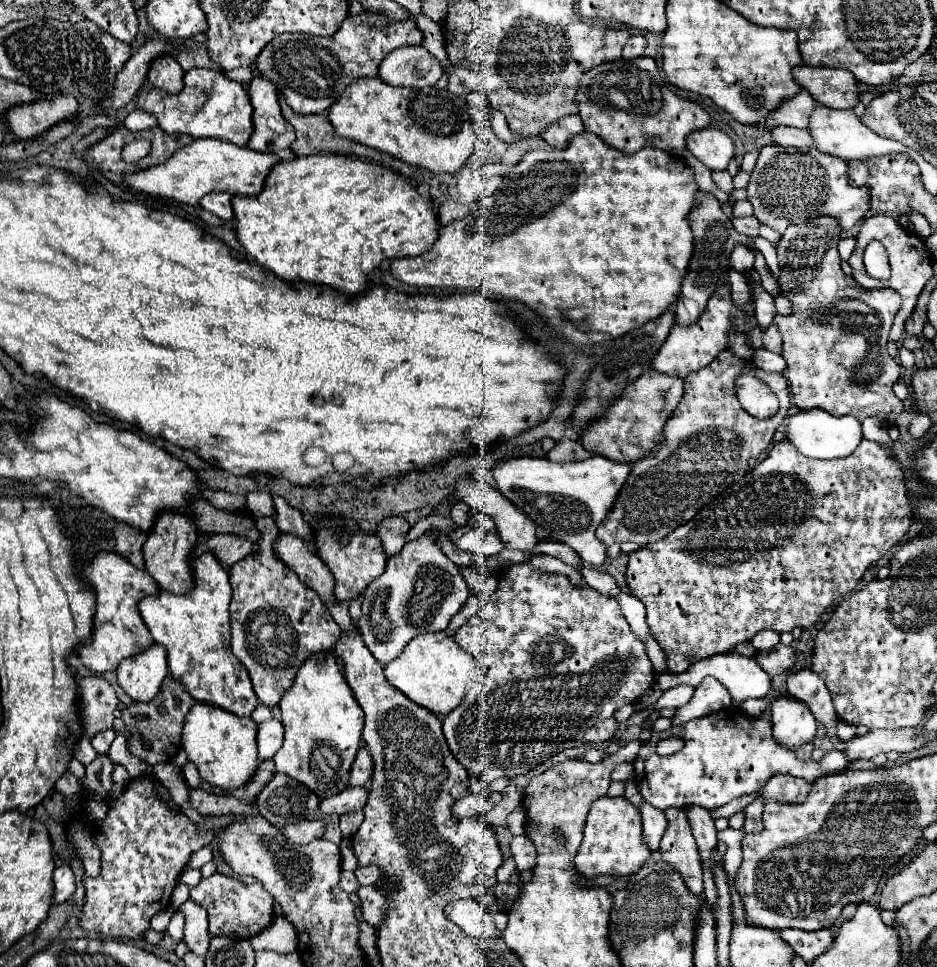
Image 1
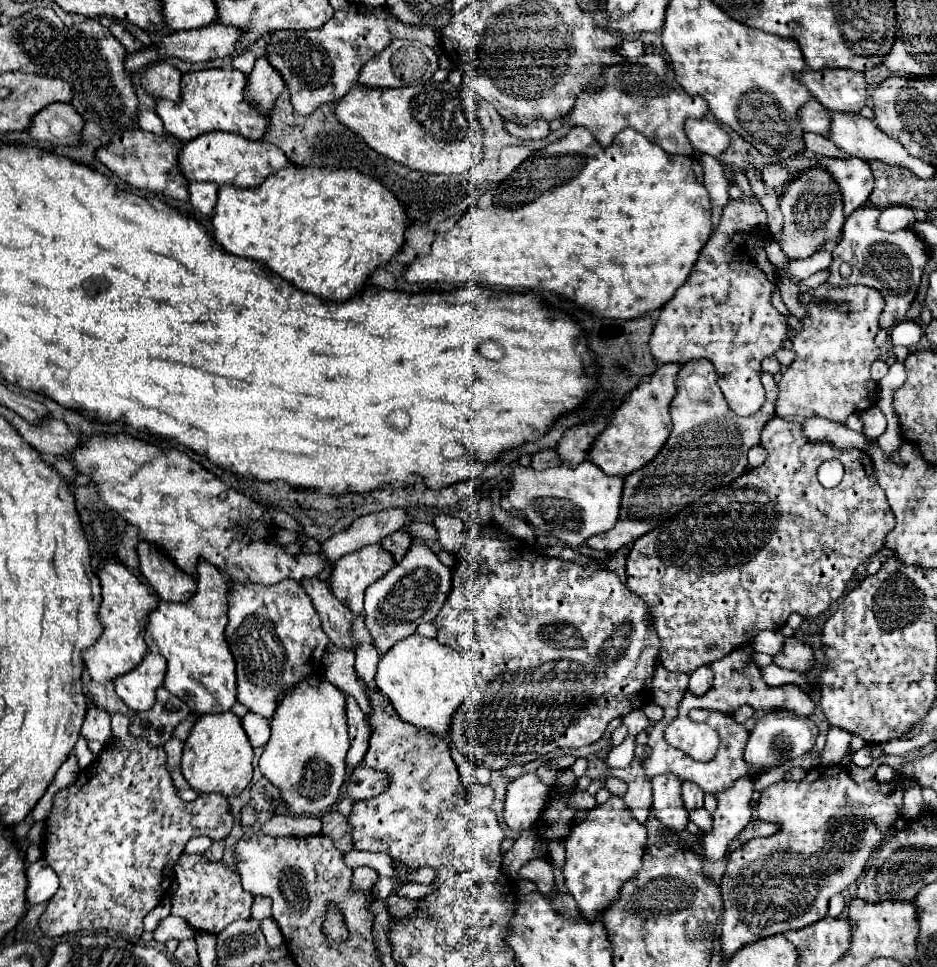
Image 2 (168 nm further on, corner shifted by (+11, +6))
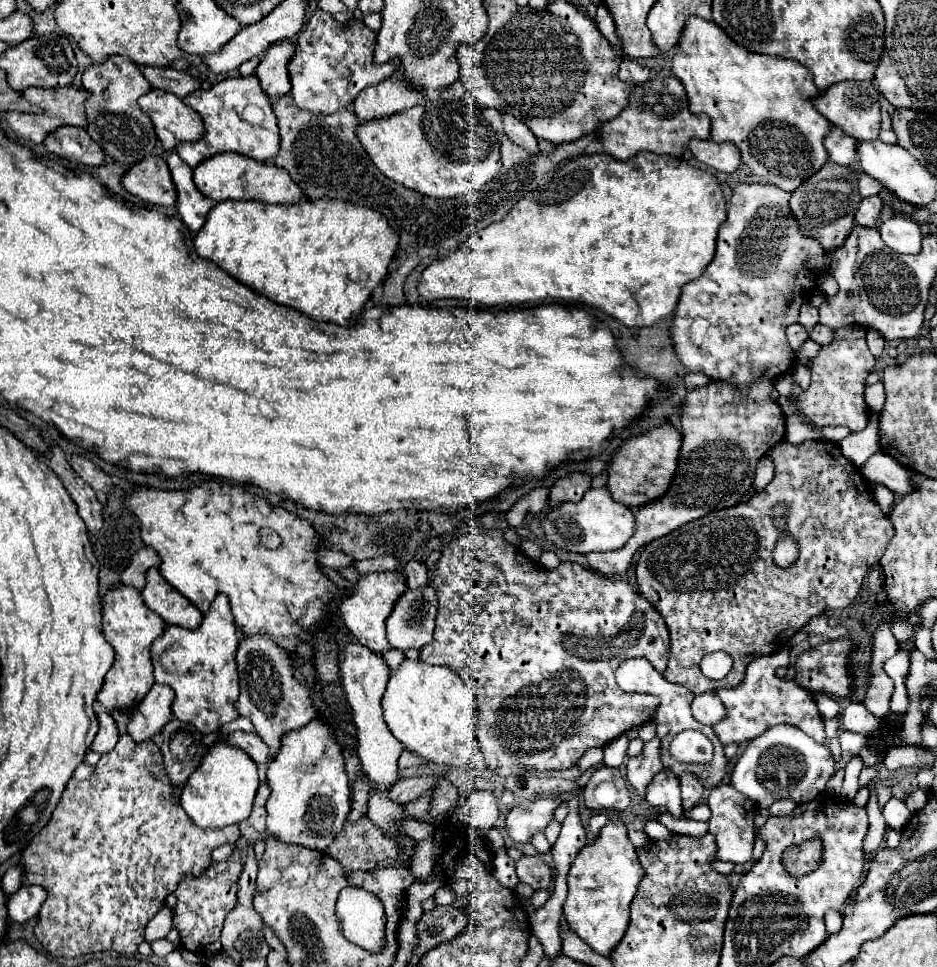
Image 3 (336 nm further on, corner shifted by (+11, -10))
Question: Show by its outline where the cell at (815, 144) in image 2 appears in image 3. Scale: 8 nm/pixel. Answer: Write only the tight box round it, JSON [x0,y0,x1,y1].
[859,172,887,198]

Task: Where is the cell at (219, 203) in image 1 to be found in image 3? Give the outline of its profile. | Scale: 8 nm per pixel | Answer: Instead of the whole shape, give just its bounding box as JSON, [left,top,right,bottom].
[167,152,215,232]

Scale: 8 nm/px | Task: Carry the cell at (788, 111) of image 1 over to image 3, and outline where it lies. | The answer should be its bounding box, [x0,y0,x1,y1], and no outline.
[825,128,859,166]

